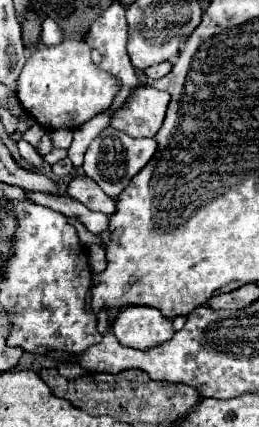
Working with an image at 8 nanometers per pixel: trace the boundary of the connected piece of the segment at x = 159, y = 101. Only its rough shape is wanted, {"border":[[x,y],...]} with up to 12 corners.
{"border":[[135,87],[111,127],[153,137],[163,125],[169,93]]}

